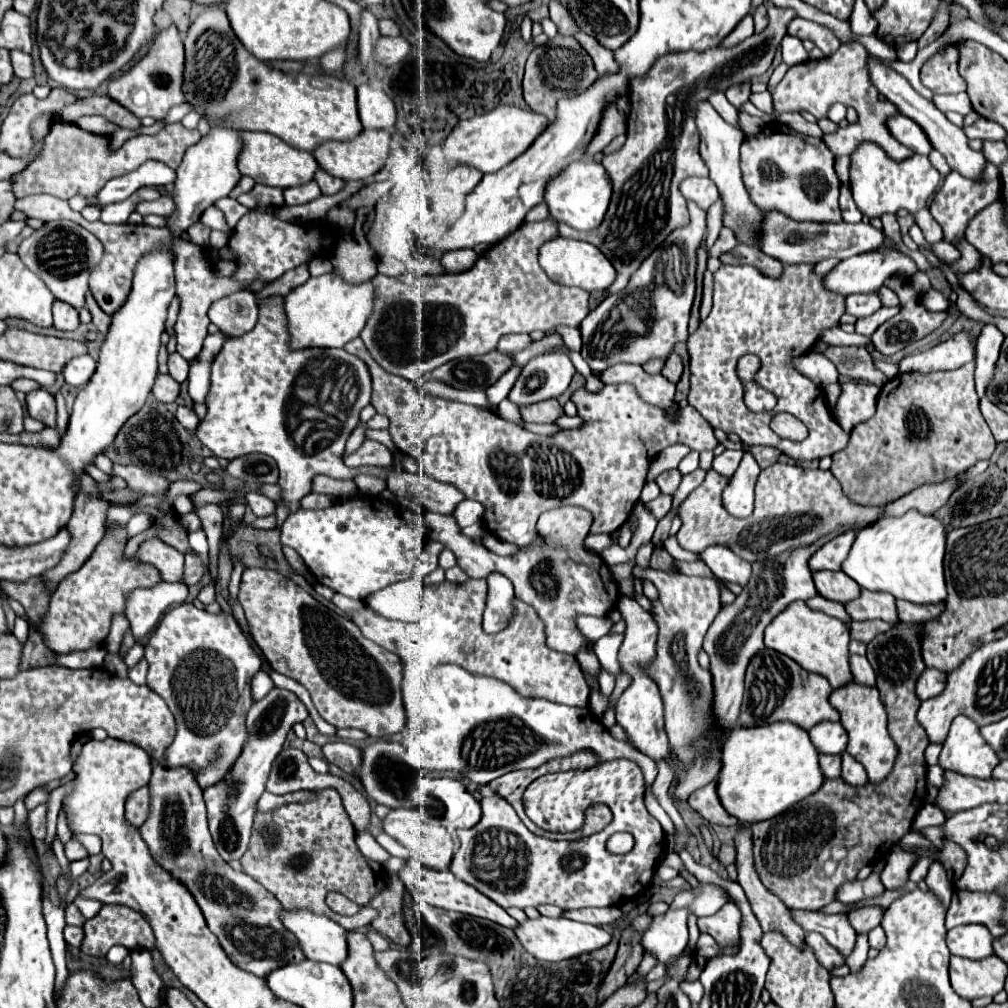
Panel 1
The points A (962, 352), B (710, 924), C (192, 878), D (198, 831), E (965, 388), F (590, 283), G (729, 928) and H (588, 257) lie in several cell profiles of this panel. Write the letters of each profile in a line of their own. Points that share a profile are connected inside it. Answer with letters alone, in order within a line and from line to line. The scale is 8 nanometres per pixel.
A
B G
C D
E
F H

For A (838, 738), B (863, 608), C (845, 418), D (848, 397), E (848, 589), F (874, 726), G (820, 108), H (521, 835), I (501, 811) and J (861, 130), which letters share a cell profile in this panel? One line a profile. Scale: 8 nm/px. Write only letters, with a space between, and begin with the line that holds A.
A
B
C D
E
F
G J
H I

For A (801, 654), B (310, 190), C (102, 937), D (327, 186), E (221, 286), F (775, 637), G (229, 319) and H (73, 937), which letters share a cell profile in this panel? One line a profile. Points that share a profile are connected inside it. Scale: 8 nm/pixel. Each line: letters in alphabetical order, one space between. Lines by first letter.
A F
B
C
D
E
G
H

